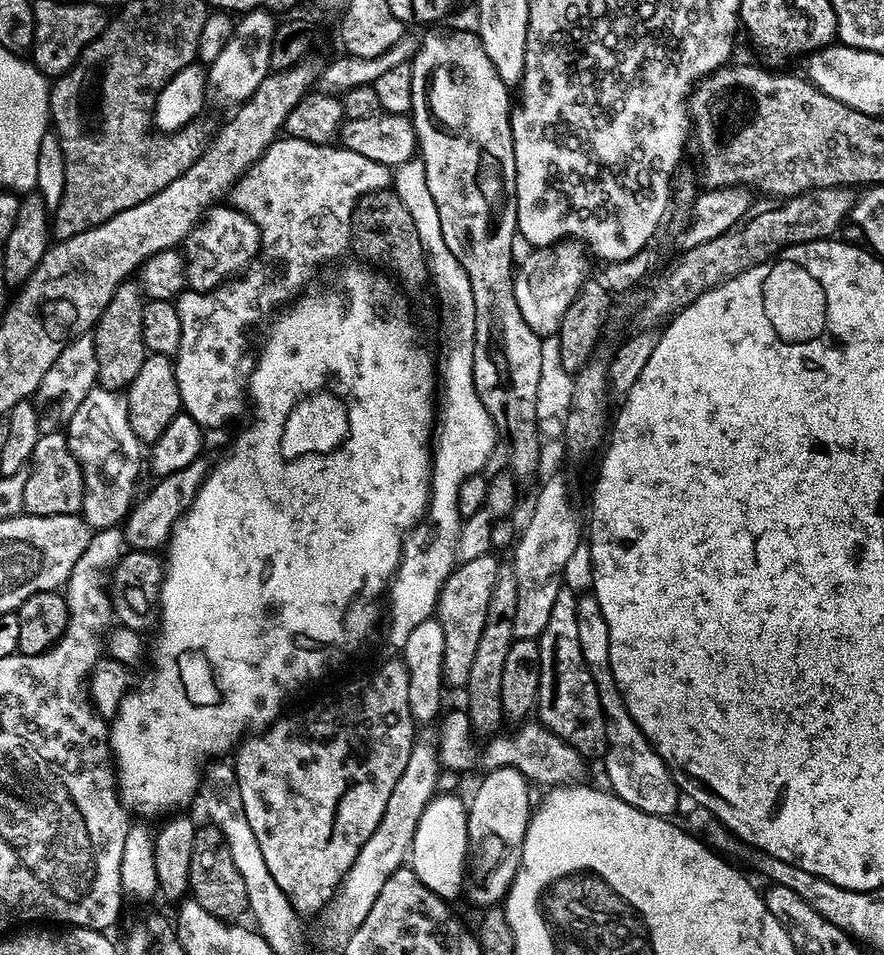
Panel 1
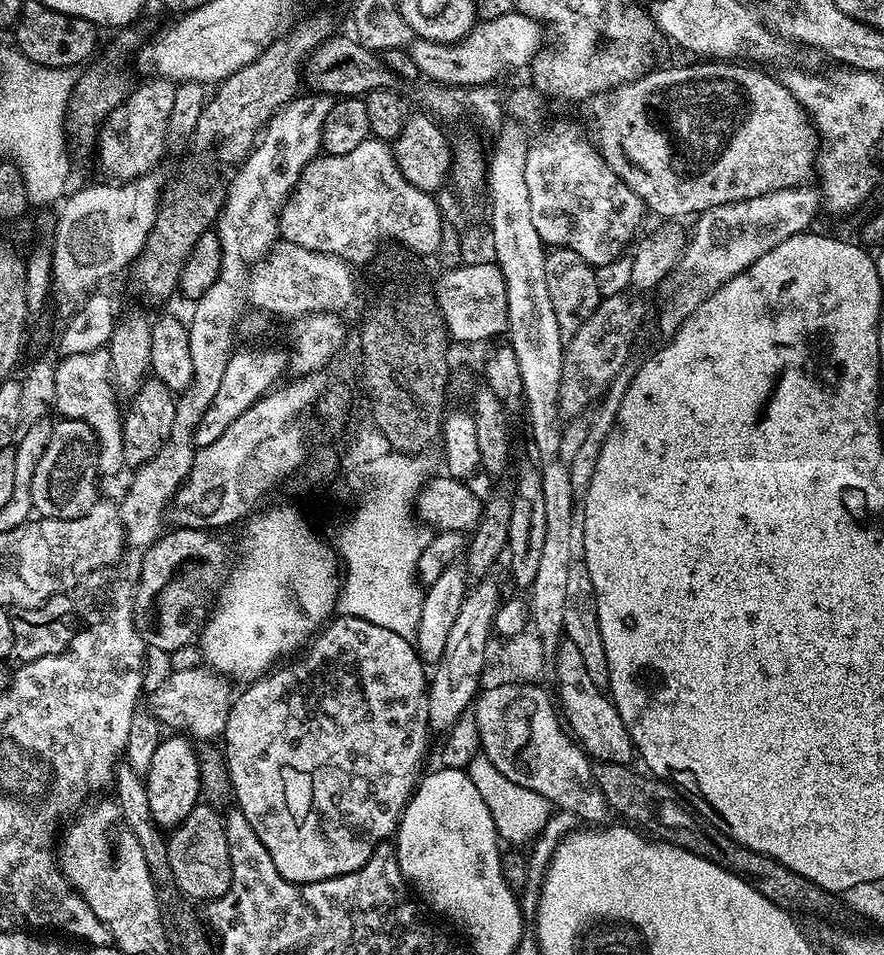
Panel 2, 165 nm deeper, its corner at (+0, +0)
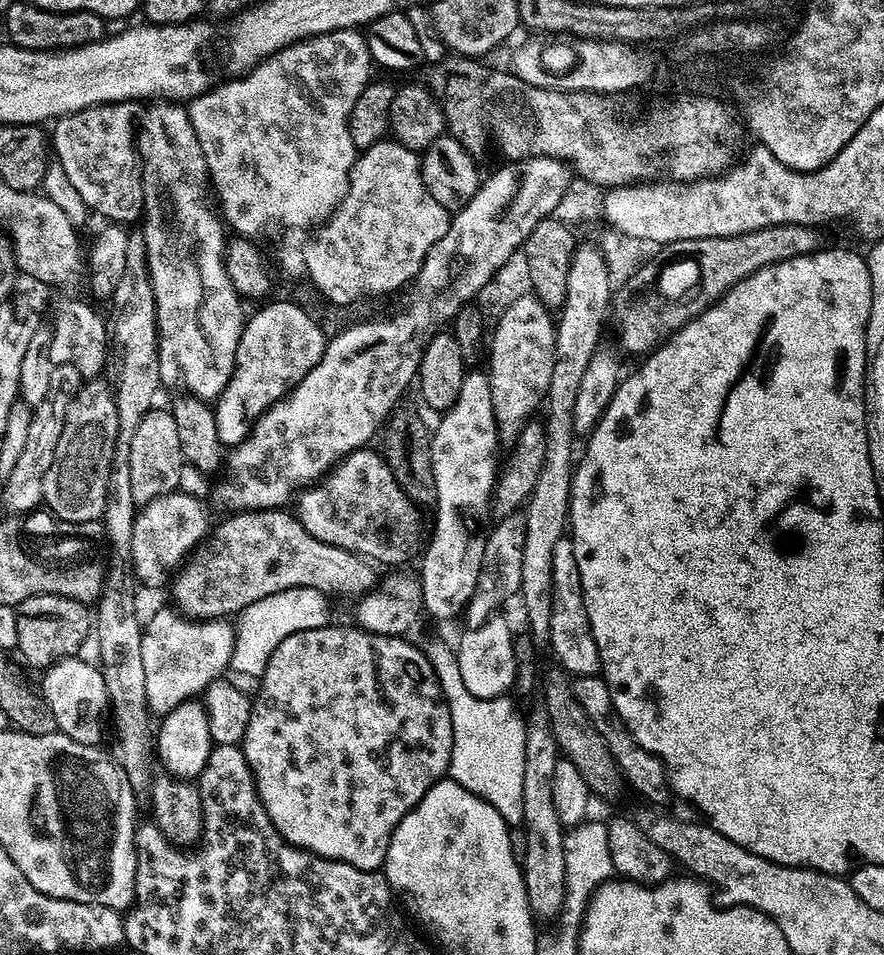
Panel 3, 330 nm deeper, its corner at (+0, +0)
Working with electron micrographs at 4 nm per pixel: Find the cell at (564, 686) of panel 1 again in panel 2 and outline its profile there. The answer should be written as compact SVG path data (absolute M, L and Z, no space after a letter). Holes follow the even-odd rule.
M564 638L557 648L554 665L556 665L555 695L558 697L558 708L567 731L571 733L576 743L595 761L631 765L634 760L634 749L630 734L618 714L616 705L598 686L594 686L578 646L574 646L574 642Z

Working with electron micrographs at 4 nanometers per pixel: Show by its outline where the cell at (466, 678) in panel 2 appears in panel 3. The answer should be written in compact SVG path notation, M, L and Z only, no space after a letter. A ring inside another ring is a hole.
M522 510L501 517L492 530L487 533L484 542L482 564L479 568L478 583L474 594L464 611L466 626L469 629L482 627L495 615L500 604L516 596L520 591L522 578L522 549L526 542L526 518Z

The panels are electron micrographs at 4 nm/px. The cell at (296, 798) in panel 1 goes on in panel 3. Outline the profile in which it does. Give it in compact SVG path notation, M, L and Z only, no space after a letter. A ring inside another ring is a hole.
M329 622L323 628L302 630L290 634L274 650L258 678L260 689L251 701L242 747L262 806L284 843L291 844L293 848L303 848L313 856L340 860L363 872L374 872L384 867L384 859L398 822L402 822L402 818L424 797L432 784L445 779L448 763L452 760L452 723L448 704L440 695L434 670L419 647L407 644L407 639L398 636L379 636L359 626L351 627L343 628L340 624Z

